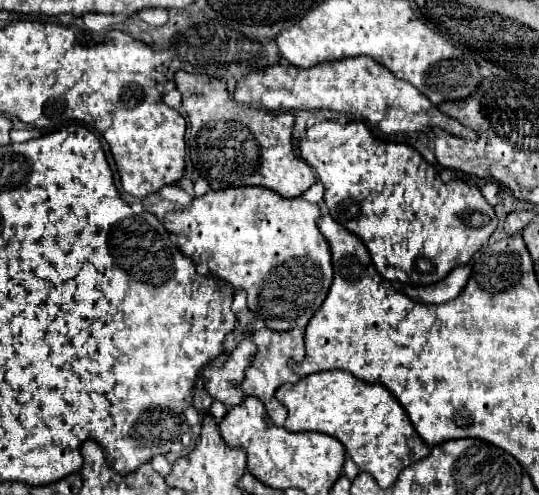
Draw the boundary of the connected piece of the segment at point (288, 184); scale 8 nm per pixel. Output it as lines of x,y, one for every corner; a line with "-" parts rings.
178,71
174,81
182,93
182,107
190,123
190,135
186,139
188,157
196,173
204,177
214,191
260,185
282,197
298,197
316,183
314,171
294,153
294,115
290,111
272,115
262,111
262,115
254,115
252,107
236,105
226,83
216,77

